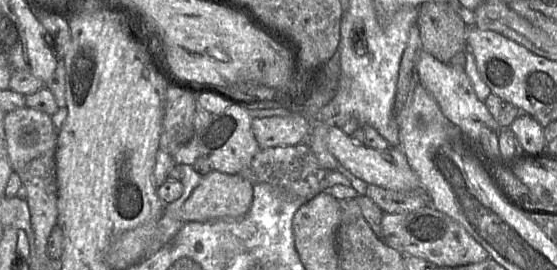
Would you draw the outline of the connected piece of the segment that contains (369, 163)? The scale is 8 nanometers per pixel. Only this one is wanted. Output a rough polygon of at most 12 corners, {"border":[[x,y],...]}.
{"border":[[332,125],[327,147],[368,185],[418,190],[419,178],[399,146],[355,143]]}

